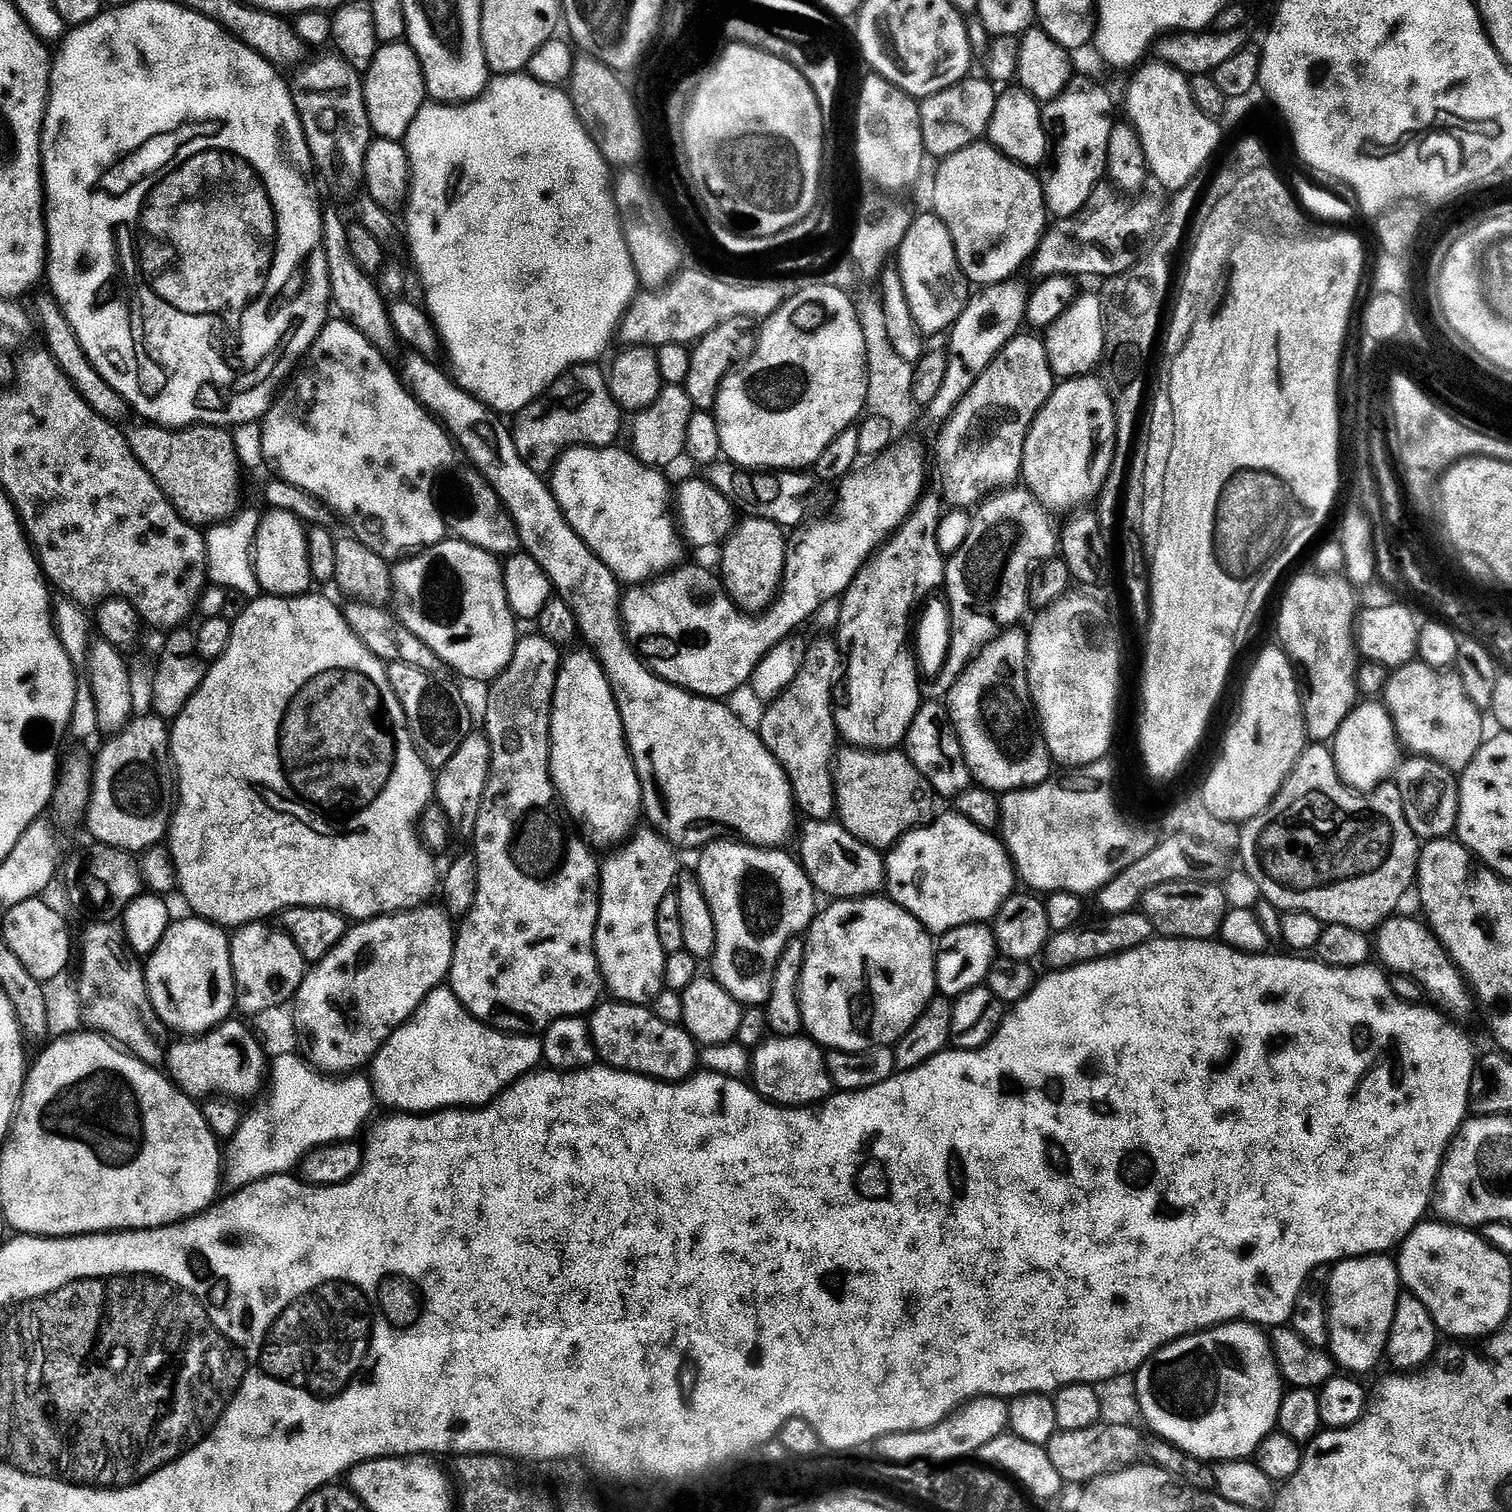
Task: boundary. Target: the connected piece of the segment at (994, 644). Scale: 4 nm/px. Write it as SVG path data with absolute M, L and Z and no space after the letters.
M1012 626L993 636L973 656L967 670L961 673L959 682L947 690L946 697L948 717L956 728L956 737L962 742L972 779L979 787L1003 794L1049 783L1051 776L1048 775L1054 769L1054 761L1043 736L1033 724L1032 692L1028 689L1028 633L1023 627Z

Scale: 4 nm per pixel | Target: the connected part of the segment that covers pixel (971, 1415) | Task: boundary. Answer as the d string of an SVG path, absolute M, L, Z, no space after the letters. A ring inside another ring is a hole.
M995 1396L976 1397L954 1410L951 1420L944 1426L930 1434L922 1436L900 1436L900 1438L888 1438L882 1444L882 1450L892 1458L910 1458L914 1454L932 1454L934 1458L946 1458L962 1460L975 1455L986 1442L992 1441L997 1436L1003 1435L1008 1428L1008 1404Z

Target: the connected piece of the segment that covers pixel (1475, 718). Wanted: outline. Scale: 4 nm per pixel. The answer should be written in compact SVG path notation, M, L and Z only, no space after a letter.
M1421 662L1395 669L1384 687L1382 703L1392 716L1399 741L1407 751L1409 748L1409 753L1427 757L1453 774L1470 766L1486 739L1481 709L1470 702L1466 686L1462 686L1455 671L1432 668Z

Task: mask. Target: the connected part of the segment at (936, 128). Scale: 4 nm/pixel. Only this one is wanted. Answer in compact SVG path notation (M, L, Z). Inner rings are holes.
M965 78L938 94L930 94L919 101L920 125L925 153L929 157L943 158L958 154L972 144L981 143L988 135L990 118L994 118L994 106L998 88L991 79Z

